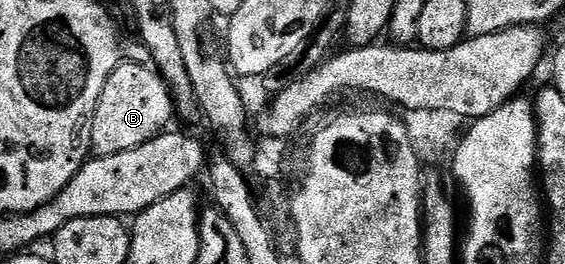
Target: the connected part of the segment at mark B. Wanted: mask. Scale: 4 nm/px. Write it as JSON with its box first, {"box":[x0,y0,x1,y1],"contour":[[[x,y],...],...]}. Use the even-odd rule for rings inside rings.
{"box":[91,61,173,156],"contour":[[[124,61],[113,69],[109,81],[105,81],[91,126],[91,150],[96,156],[125,153],[125,149],[145,145],[173,117],[171,88],[154,66],[146,65]]]}

